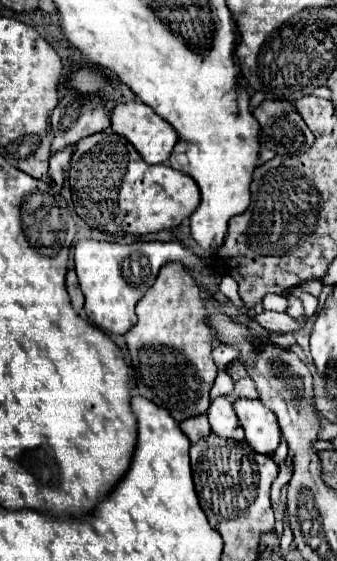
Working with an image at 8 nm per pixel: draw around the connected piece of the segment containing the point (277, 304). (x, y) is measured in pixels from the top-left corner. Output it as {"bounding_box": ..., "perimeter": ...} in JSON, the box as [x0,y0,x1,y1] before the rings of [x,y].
{"bounding_box":[263,294,287,312],"perimeter":[[[267,294],[263,298],[265,310],[275,310],[275,312],[285,312],[287,310],[287,298],[281,294]]]}

